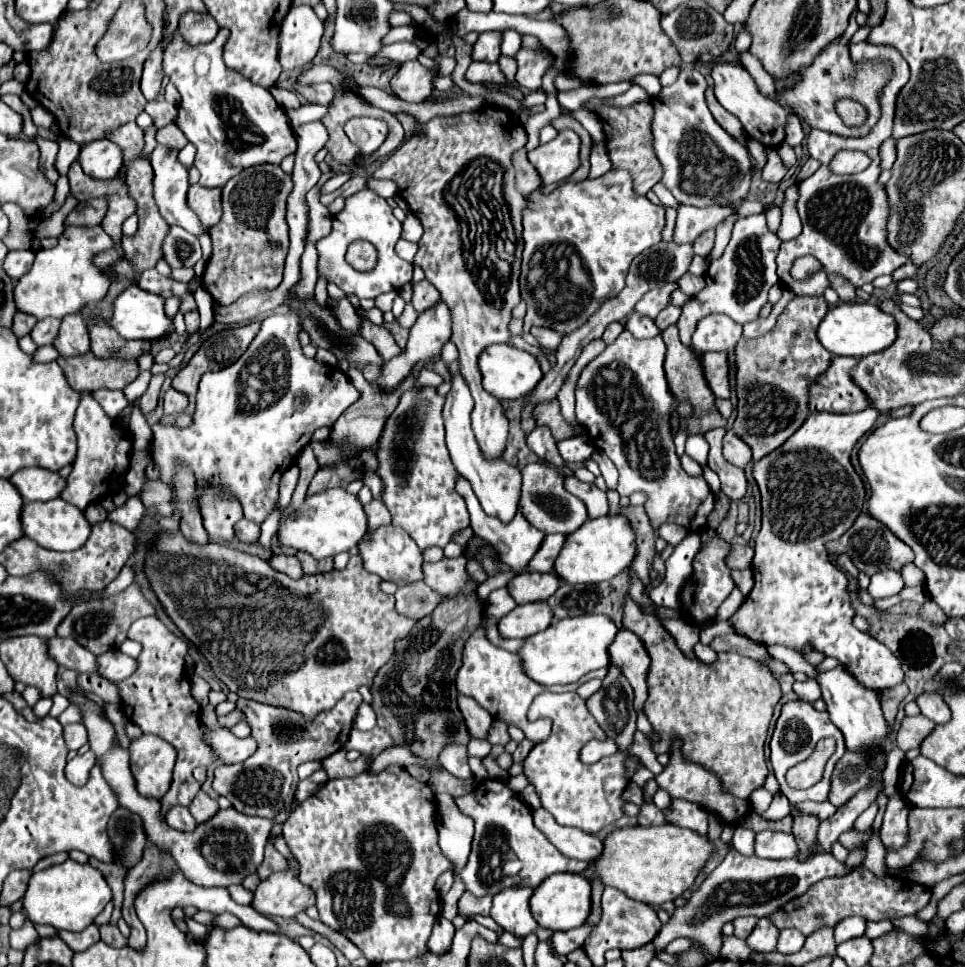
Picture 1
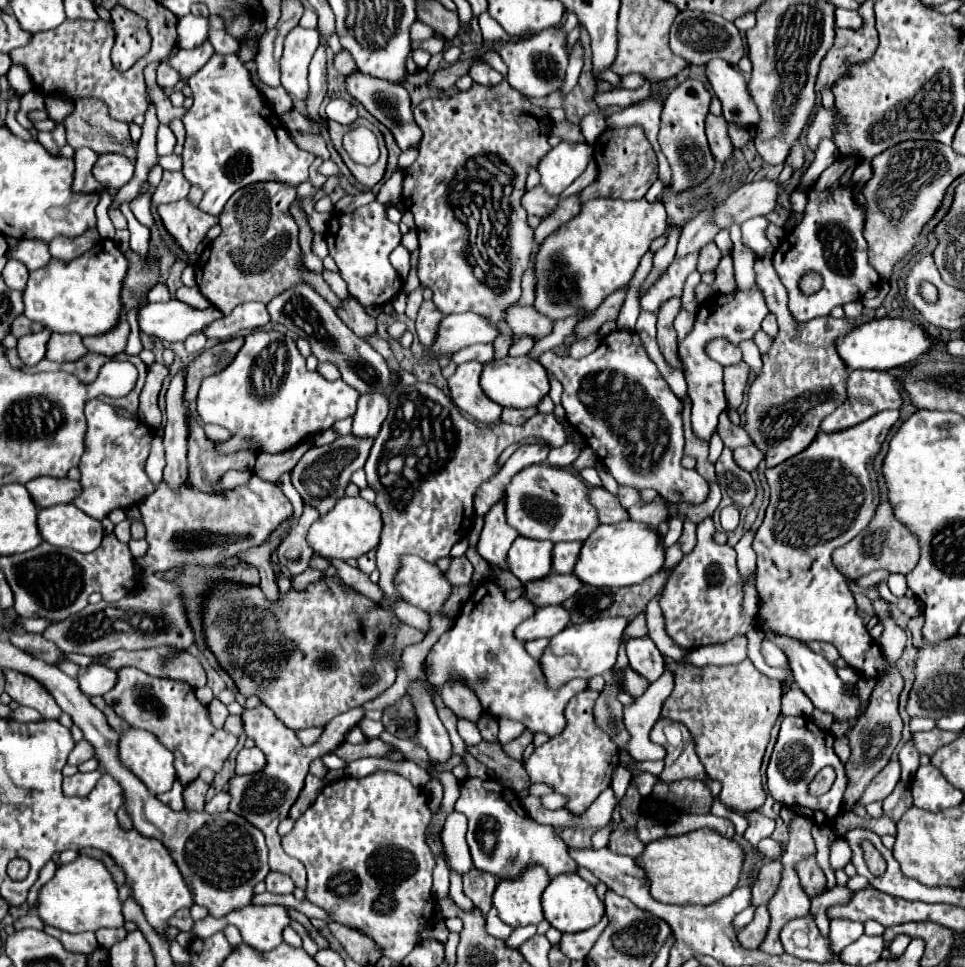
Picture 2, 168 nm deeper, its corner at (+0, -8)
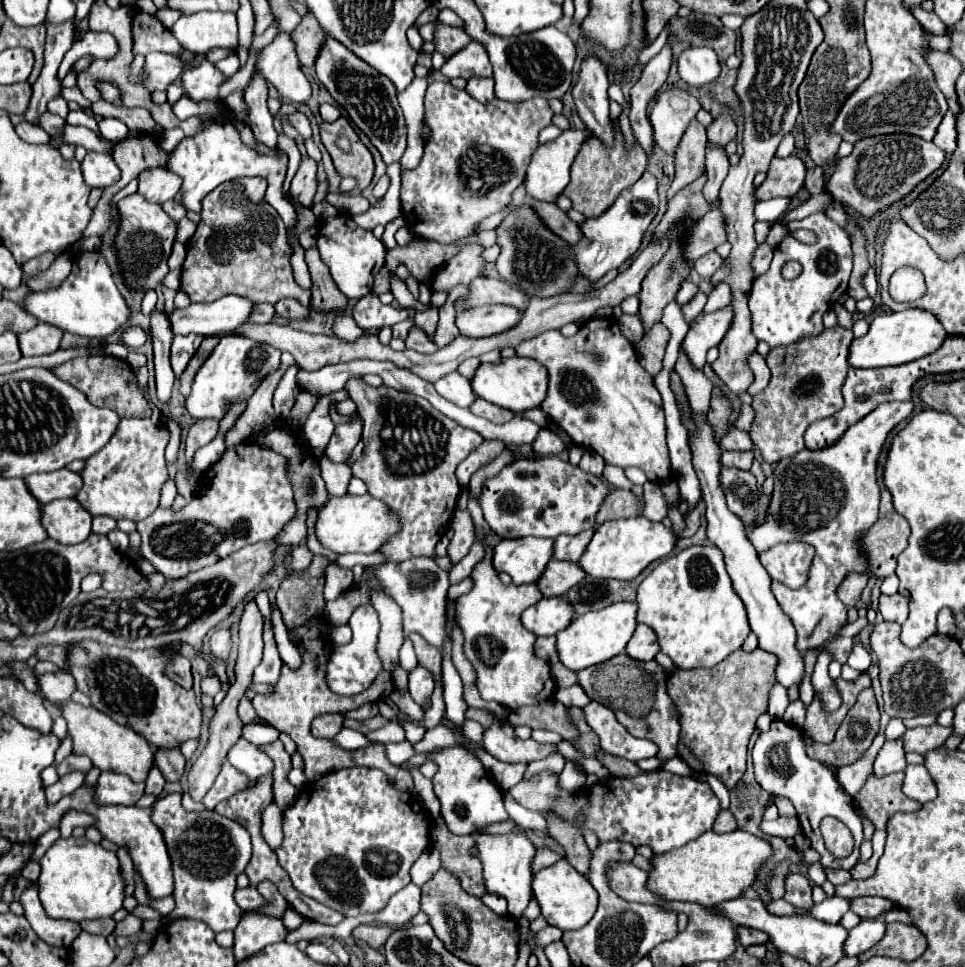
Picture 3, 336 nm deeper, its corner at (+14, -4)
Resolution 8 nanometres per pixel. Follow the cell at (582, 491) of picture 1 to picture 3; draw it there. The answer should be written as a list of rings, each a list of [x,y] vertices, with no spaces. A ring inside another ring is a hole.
[[[612,490],[600,510],[598,510],[598,518],[596,524],[608,522],[608,520],[618,520],[618,518],[630,518],[642,514],[642,502],[628,490]]]

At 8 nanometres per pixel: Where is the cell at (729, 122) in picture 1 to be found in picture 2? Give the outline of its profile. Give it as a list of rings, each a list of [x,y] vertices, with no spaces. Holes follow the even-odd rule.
[[[708,114],[706,118],[706,138],[708,138],[708,146],[710,152],[714,156],[714,160],[720,164],[728,158],[728,154],[732,154],[734,146],[728,138],[728,130],[726,130],[726,120],[722,116],[714,116]]]

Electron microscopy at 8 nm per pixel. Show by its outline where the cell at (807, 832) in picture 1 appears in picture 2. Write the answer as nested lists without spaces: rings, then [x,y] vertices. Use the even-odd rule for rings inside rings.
[[[814,856],[808,858],[808,860],[804,860],[804,862],[800,862],[800,864],[796,866],[796,870],[798,870],[798,876],[800,876],[802,888],[804,888],[804,892],[806,892],[810,898],[820,896],[820,894],[826,892],[826,876],[824,876],[824,872],[820,870],[820,866],[816,866]]]

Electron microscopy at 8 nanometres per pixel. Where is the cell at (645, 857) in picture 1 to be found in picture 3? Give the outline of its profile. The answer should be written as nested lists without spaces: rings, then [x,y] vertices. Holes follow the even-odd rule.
[[[708,830],[682,848],[670,850],[666,854],[654,854],[650,860],[652,870],[648,872],[648,886],[660,898],[714,906],[718,902],[738,898],[742,890],[752,884],[756,872],[770,854],[770,844],[748,832],[734,830],[728,834],[716,834]]]

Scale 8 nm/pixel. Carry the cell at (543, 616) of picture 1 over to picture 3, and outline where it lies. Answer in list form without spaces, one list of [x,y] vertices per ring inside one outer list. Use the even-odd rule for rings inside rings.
[[[564,596],[542,598],[522,614],[522,624],[536,636],[554,636],[570,624],[574,610]]]

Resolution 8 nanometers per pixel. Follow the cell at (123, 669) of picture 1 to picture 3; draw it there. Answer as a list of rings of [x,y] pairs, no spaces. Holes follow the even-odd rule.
[[[58,670],[54,674],[42,674],[38,682],[40,682],[44,706],[54,720],[60,714],[59,711],[54,711],[54,705],[58,705],[58,702],[68,702],[70,696],[76,692],[74,676],[68,670]]]

